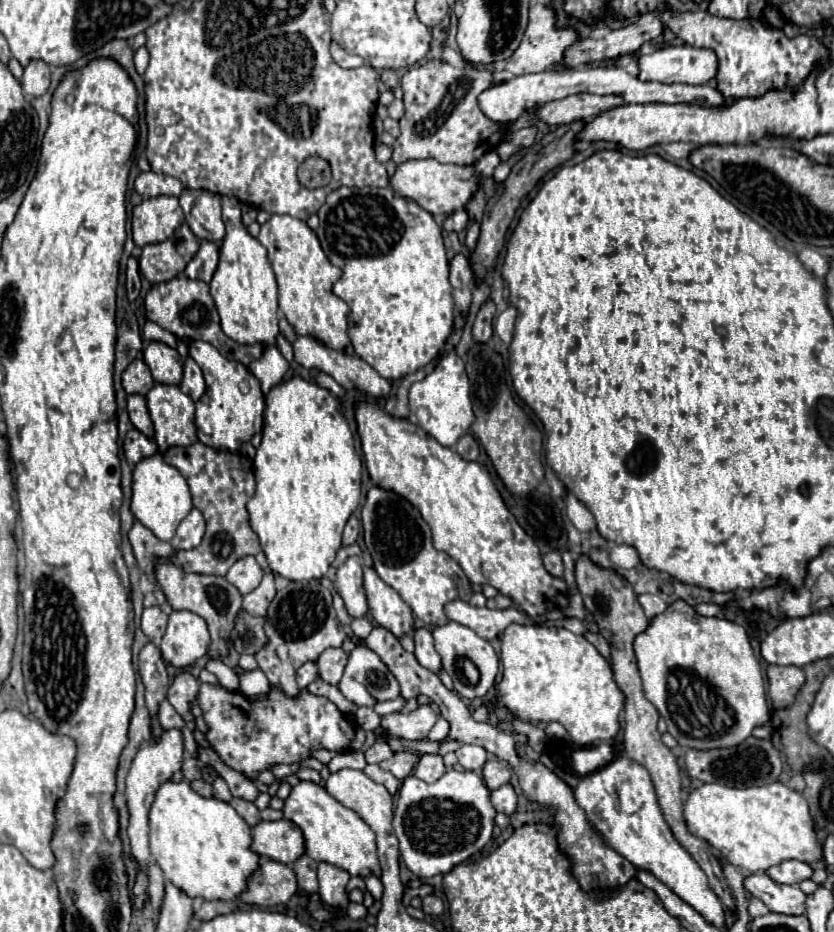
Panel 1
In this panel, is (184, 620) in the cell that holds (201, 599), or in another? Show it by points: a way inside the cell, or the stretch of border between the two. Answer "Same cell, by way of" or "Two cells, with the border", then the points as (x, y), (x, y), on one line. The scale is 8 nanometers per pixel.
Two cells, with the border (174, 610), (193, 611), (193, 613), (197, 613), (197, 615), (205, 619), (211, 634), (211, 644), (207, 656)

